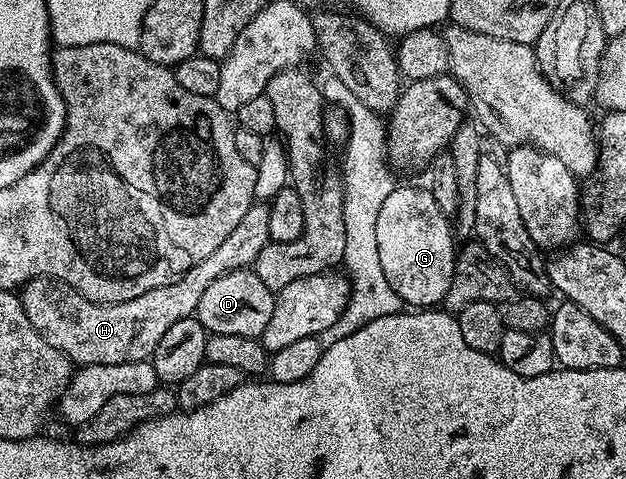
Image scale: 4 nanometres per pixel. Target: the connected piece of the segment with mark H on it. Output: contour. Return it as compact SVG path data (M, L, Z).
M255 201L244 213L244 218L240 220L240 225L228 233L228 237L222 242L209 257L204 257L200 265L192 265L188 273L184 273L174 283L160 285L160 289L148 289L140 297L132 297L132 301L123 303L93 303L91 299L85 299L76 289L72 289L67 283L61 283L58 279L33 279L21 288L20 298L24 313L28 313L28 321L52 345L52 349L60 349L70 358L74 365L116 365L117 363L127 363L128 361L144 361L150 359L154 354L156 345L160 345L160 337L176 325L176 321L184 321L191 318L197 312L200 305L200 297L208 290L208 285L216 281L216 277L224 277L224 273L232 273L243 269L253 268L256 257L260 257L260 249L264 245L271 243L268 233L268 213L270 212L269 202Z

